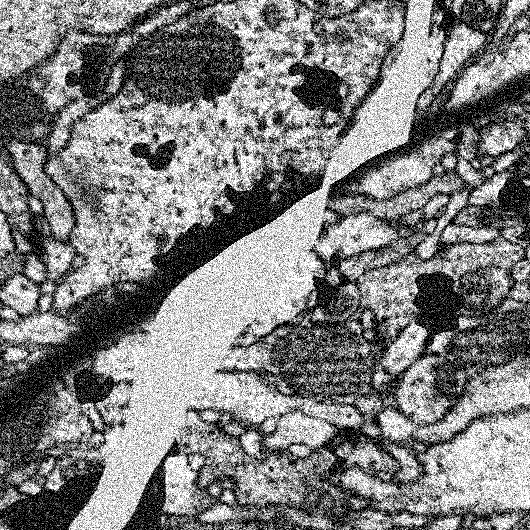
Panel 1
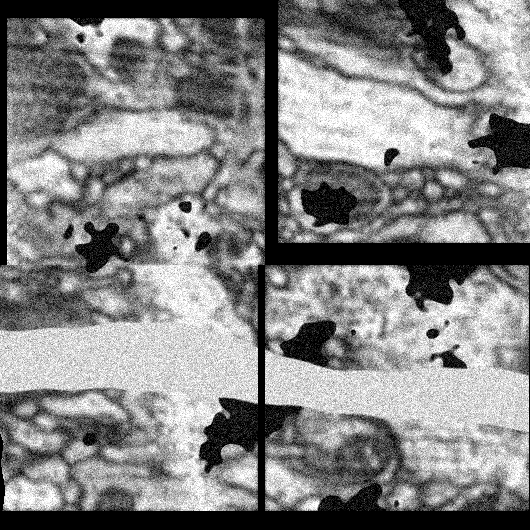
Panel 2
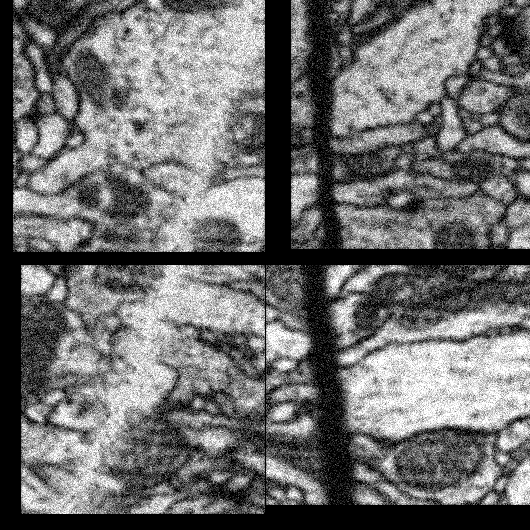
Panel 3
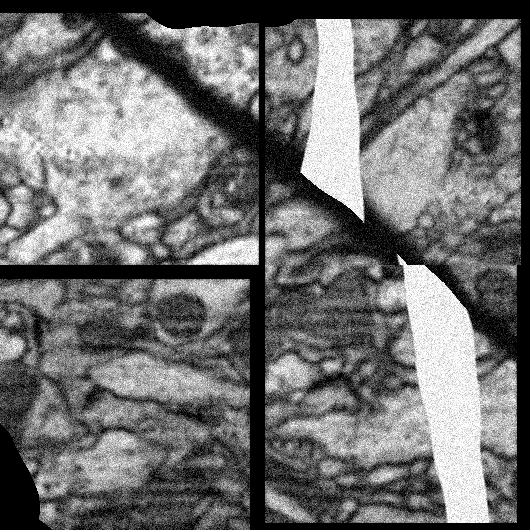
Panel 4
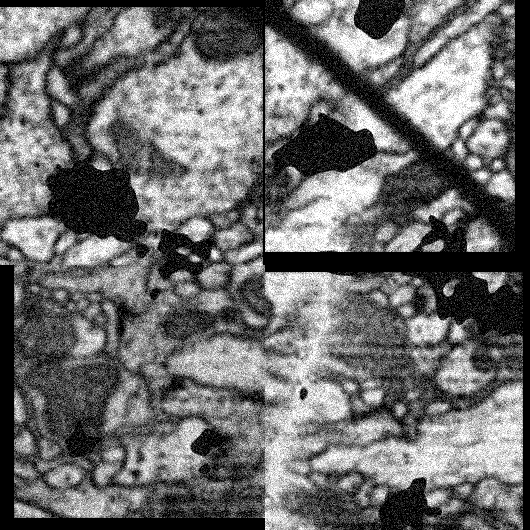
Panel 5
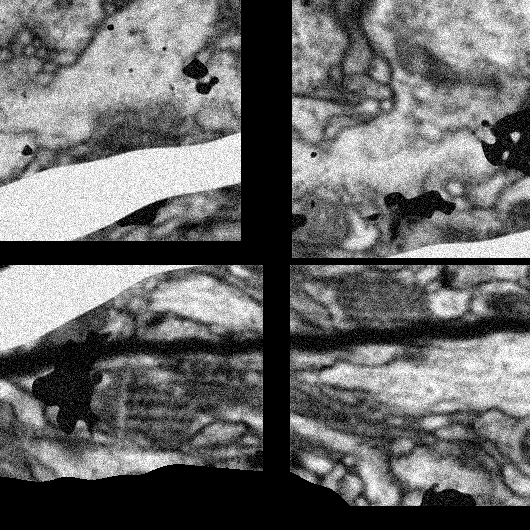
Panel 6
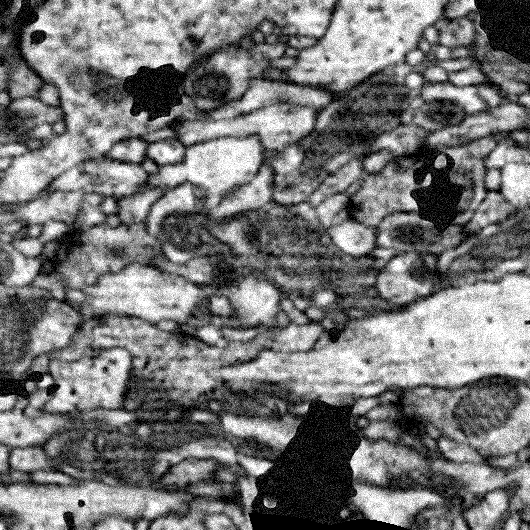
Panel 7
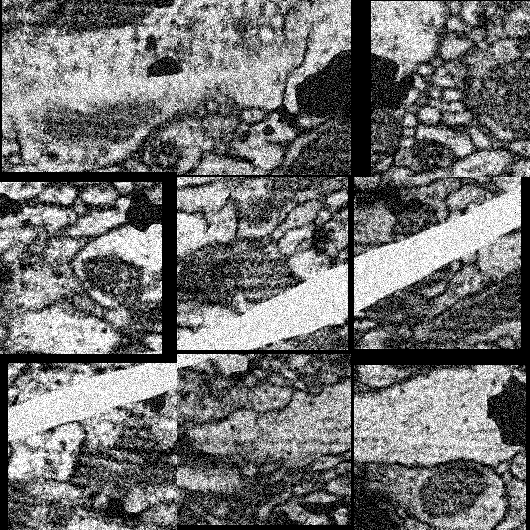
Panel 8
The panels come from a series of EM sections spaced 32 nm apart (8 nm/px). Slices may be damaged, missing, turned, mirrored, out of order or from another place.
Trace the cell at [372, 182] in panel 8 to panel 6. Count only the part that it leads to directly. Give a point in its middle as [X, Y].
[195, 210]

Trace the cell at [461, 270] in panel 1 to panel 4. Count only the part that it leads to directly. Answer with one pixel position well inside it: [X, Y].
[489, 284]

